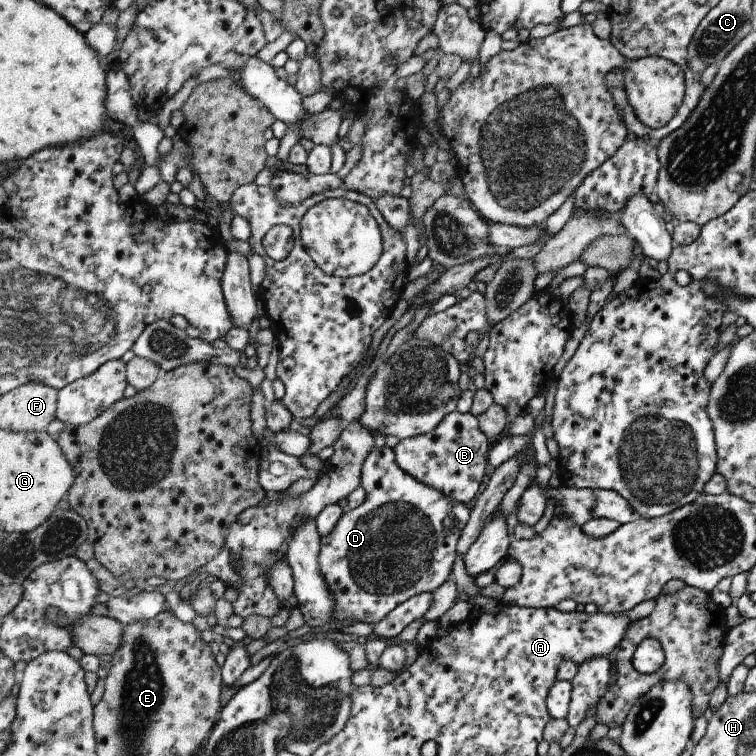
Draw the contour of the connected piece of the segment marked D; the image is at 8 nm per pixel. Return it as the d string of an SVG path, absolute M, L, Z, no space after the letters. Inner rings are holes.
M386 446L373 448L373 450L369 452L369 456L365 458L362 471L362 486L365 488L367 500L365 500L359 508L347 512L347 514L337 522L335 530L333 530L329 536L322 538L321 554L318 558L319 564L321 564L321 574L325 574L327 586L329 586L331 594L335 596L335 620L347 620L347 618L349 618L349 620L377 625L379 622L385 620L395 608L403 605L412 597L422 593L431 593L431 558L453 558L453 542L461 541L462 532L470 522L472 510L469 510L467 504L457 502L457 500L451 498L450 495L445 495L441 490L419 482L414 475L403 471L403 468L399 466L398 460L396 459L394 448Z

